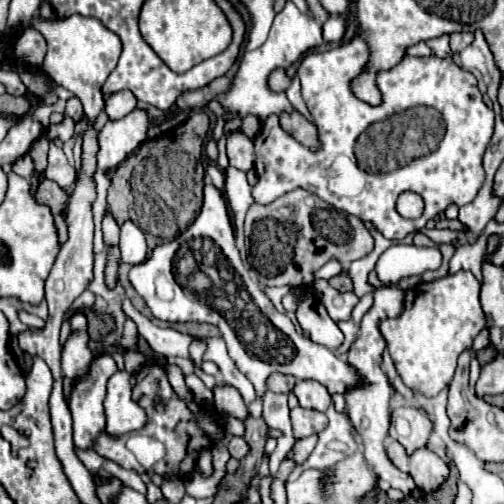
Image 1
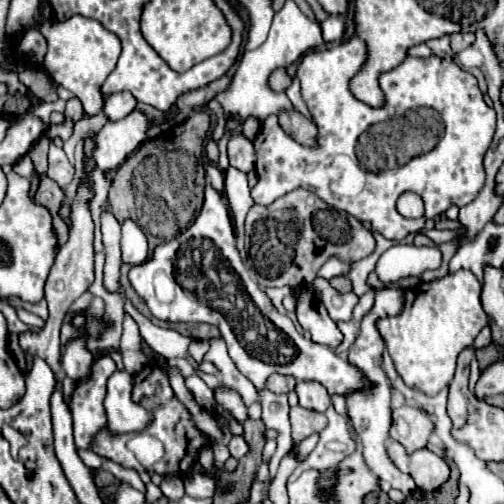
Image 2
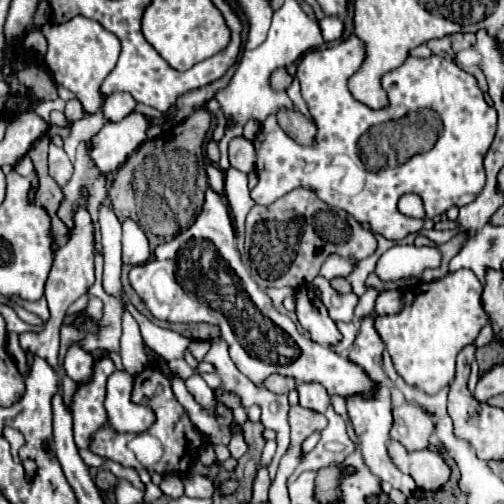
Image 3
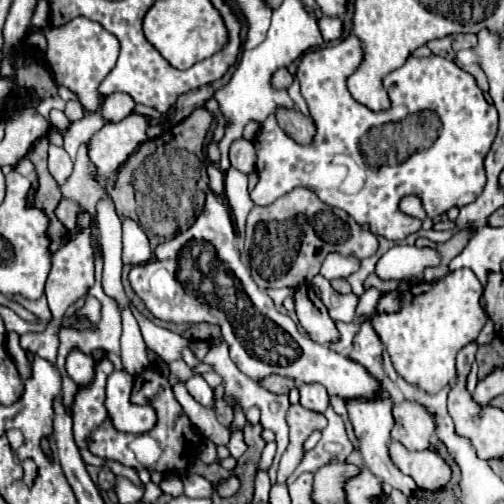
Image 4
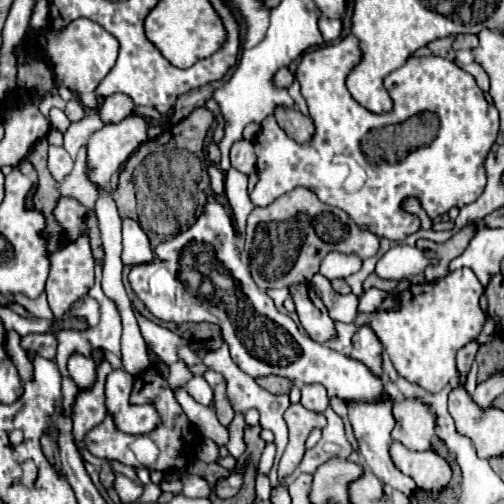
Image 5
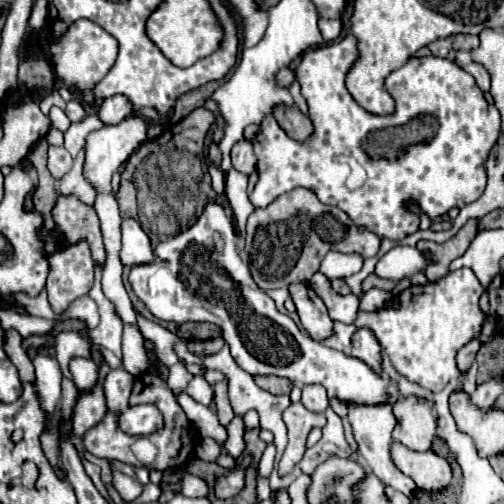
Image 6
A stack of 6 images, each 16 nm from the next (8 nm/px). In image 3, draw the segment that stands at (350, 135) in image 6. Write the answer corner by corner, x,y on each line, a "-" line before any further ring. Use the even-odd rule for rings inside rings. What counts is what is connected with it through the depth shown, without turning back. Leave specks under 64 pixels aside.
350,36
346,42
328,50
316,49
304,54
298,64
296,78
300,80
302,98
306,100
310,116
316,124
316,144
300,146
278,126
276,116
268,116
254,140
258,156
258,184
252,188
252,200
268,206
294,188
308,188
328,206
348,212
360,224
370,224
372,232
378,232
388,240
402,240
424,226
424,220
406,218
398,212
396,202
402,194
418,194
424,202
426,218
440,216
454,204
458,208
466,206
480,194
486,182
482,160
496,132
496,110
484,102
472,74
458,68
454,60
440,56
408,56
402,66
384,74
381,85
387,93
388,106
372,110
348,92
348,80
360,70
364,56
364,42
358,36
-
350,52
356,58
356,66
350,64
-
432,108
436,112
432,112
-
406,112
408,116
404,116
-
366,130
368,162
364,166
358,158
357,144
-
416,152
422,154
416,156
-
408,156
412,158
408,160

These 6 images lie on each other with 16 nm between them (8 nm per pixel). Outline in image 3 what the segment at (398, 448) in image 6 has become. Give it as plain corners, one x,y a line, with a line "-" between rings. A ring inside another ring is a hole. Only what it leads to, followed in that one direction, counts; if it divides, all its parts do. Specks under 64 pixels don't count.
390,440
388,454
402,472
410,472
416,486
422,490
438,490
450,478
448,464
442,460
442,456
430,452
428,448
420,452
408,452
400,442

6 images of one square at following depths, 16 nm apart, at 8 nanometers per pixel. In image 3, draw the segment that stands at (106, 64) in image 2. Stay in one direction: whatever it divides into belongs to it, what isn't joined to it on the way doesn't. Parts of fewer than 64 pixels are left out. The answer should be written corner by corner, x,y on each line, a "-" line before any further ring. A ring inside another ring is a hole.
74,16
64,24
46,22
38,26
38,30
48,40
46,70
50,72
54,82
74,92
76,98
82,102
86,114
100,112
102,110
100,84
116,66
116,60
120,56
120,40
116,40
116,36
112,36
112,32
108,32
102,24
96,24
96,20
88,20
84,16

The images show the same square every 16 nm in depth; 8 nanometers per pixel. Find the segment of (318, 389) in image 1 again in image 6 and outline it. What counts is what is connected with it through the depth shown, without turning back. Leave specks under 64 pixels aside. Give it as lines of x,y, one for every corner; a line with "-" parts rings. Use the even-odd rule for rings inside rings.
310,384
302,388
302,404
312,412
324,412
328,408
328,396
324,392
324,386

